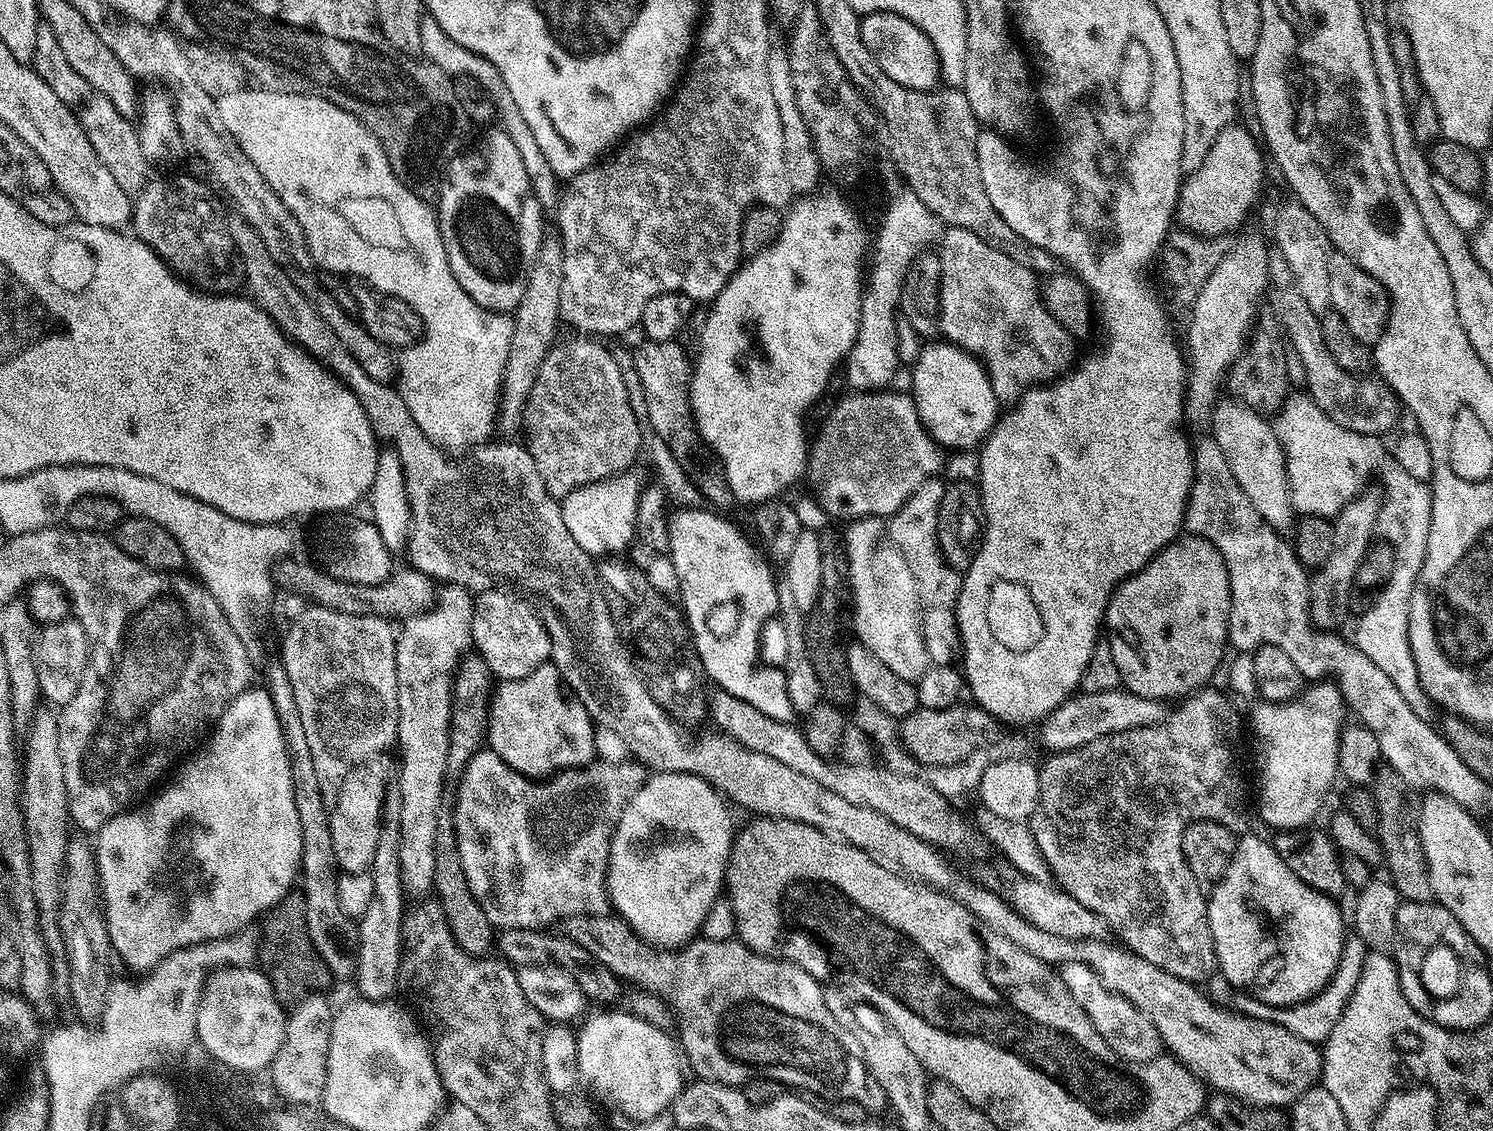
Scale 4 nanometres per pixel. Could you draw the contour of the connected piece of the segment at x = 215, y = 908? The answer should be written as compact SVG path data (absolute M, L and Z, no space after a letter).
M249 686L242 694L238 694L238 698L229 702L228 708L216 721L214 731L207 737L207 740L209 739L208 745L204 749L201 747L195 753L197 756L185 766L180 780L174 781L169 788L162 789L153 800L145 799L143 802L119 812L114 818L110 818L110 822L103 824L95 837L94 851L100 875L102 911L104 921L108 924L112 951L119 959L120 956L124 959L126 967L133 968L134 971L140 972L139 974L147 973L155 968L160 961L165 960L167 956L179 948L188 948L190 945L200 944L204 940L217 940L223 936L233 936L236 932L247 929L251 925L248 923L255 916L261 915L260 917L263 917L265 913L276 907L276 903L286 893L293 891L294 885L301 875L302 827L298 820L297 807L294 806L290 763L282 738L282 729L274 710L274 702L271 701L267 689L264 686L256 687Z

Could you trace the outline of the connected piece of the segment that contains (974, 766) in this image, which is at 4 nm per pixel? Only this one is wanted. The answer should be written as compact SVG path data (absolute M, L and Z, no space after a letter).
M862 724L864 733L868 736L874 734L874 738L878 738L878 742L882 742L882 747L878 749L879 763L885 768L894 770L894 774L906 774L907 776L922 777L930 786L934 786L934 790L938 790L943 794L949 802L955 801L955 796L964 796L967 792L975 793L980 786L980 776L994 762L999 760L1018 760L1029 755L1028 744L1020 736L1008 736L997 738L991 744L984 745L983 748L974 750L962 762L951 764L950 766L938 766L937 768L925 767L919 764L913 758L904 745L900 742L900 736L894 736L897 732L898 724Z

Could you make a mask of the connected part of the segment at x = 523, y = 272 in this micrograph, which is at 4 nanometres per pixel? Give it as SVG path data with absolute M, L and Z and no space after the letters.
M505 132L486 133L476 152L466 152L449 160L438 184L438 219L446 258L458 286L478 306L508 314L520 305L532 264L544 243L545 213L526 178L522 154Z

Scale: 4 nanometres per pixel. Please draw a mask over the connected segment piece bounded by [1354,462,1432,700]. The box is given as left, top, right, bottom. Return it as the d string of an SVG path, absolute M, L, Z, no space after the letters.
M1392 462L1384 472L1382 496L1375 535L1396 552L1396 569L1394 574L1390 574L1390 582L1380 591L1374 606L1359 613L1354 643L1358 650L1362 650L1362 654L1366 654L1366 658L1370 658L1370 662L1374 662L1374 666L1378 666L1378 670L1382 670L1382 674L1386 674L1386 678L1390 678L1390 682L1400 684L1398 694L1408 692L1408 700L1420 700L1420 691L1424 688L1414 666L1414 654L1410 650L1408 623L1414 582L1418 582L1418 574L1426 558L1426 542L1430 538L1432 489L1425 481L1410 478L1406 470Z

